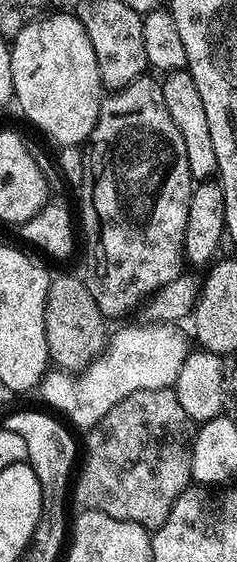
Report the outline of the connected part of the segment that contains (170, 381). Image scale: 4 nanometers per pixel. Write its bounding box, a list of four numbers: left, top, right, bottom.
[42,323,189,431]

